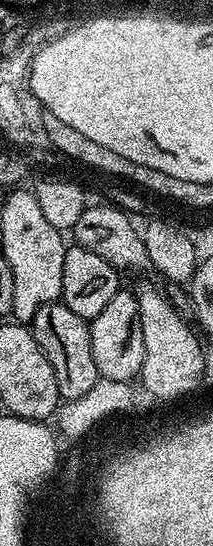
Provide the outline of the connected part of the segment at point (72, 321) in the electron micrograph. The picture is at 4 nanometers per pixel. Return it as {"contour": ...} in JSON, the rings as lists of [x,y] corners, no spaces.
{"contour":[[[54,302],[33,315],[31,331],[47,362],[51,362],[51,370],[55,370],[58,397],[62,401],[83,398],[83,394],[87,394],[99,378],[95,358],[91,354],[91,334],[87,321],[74,314],[66,304]]]}

